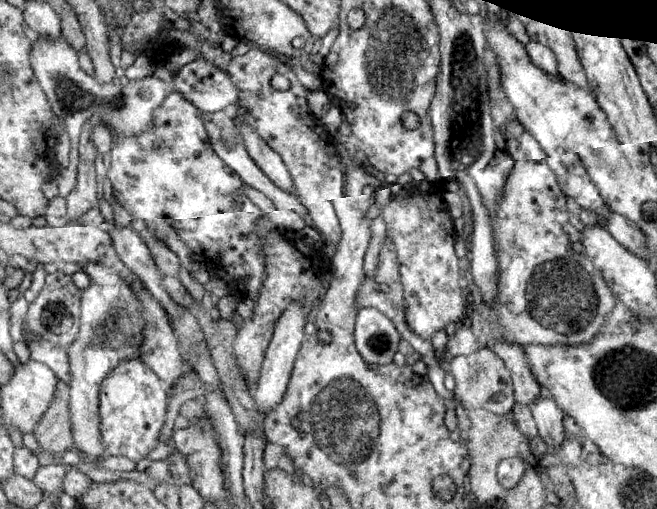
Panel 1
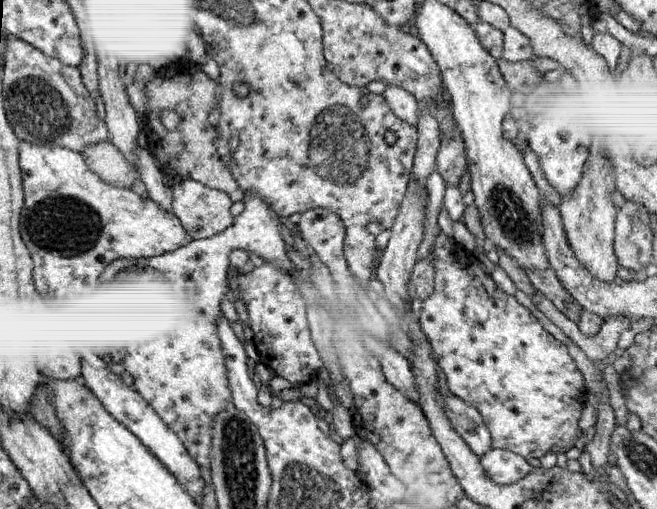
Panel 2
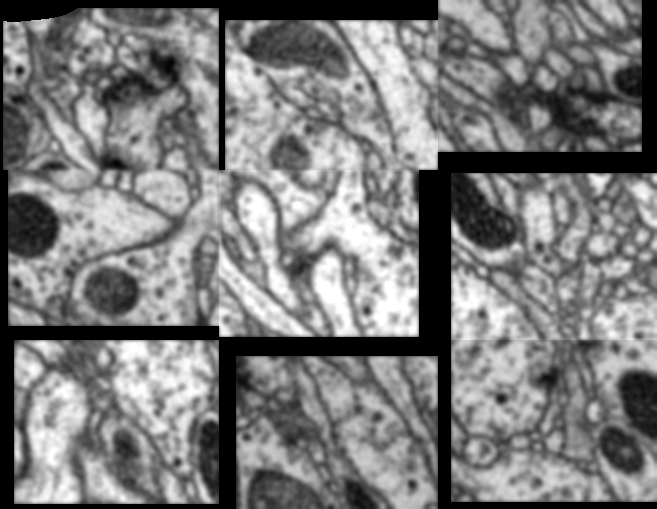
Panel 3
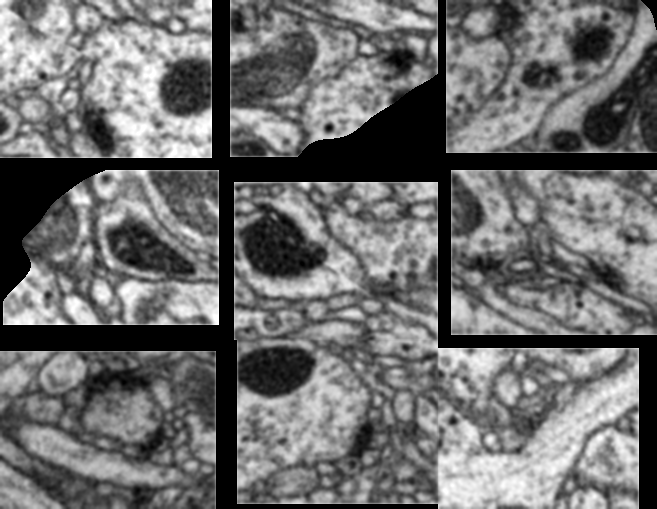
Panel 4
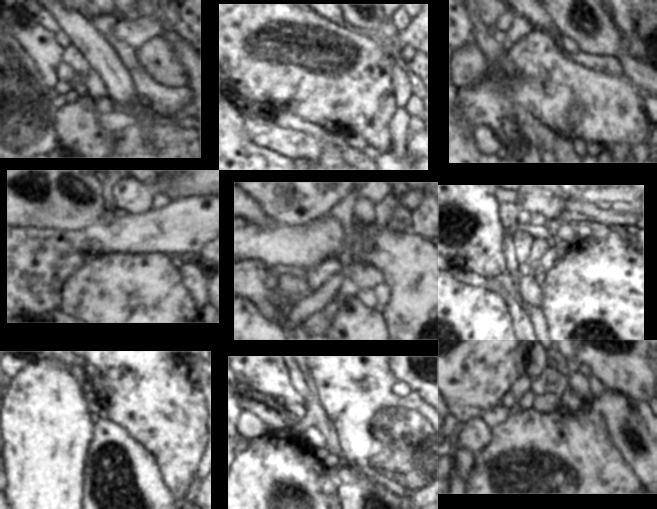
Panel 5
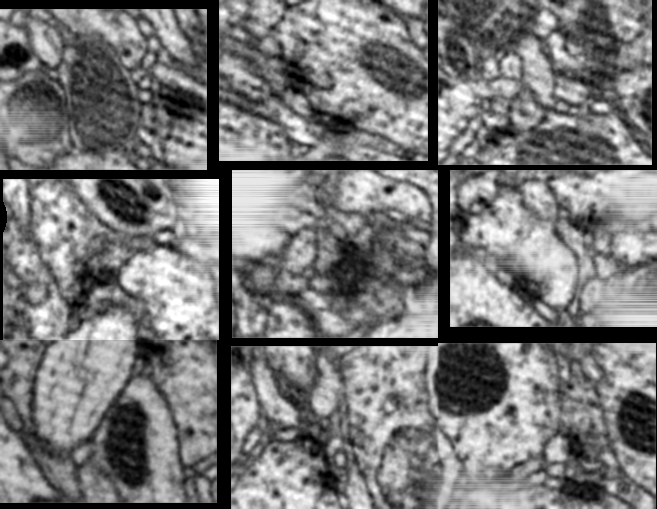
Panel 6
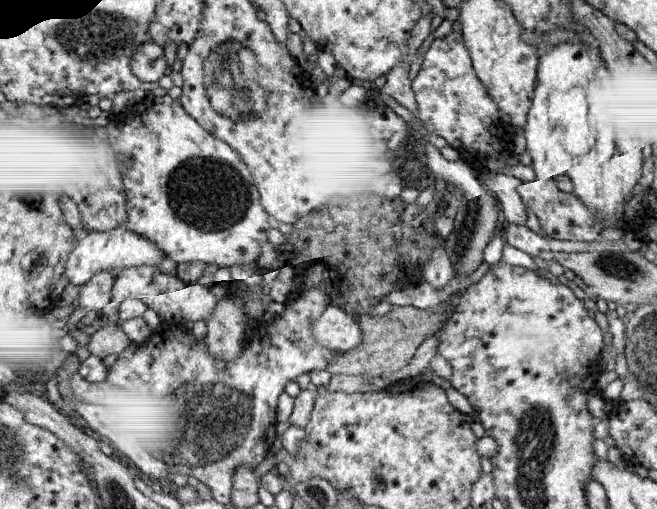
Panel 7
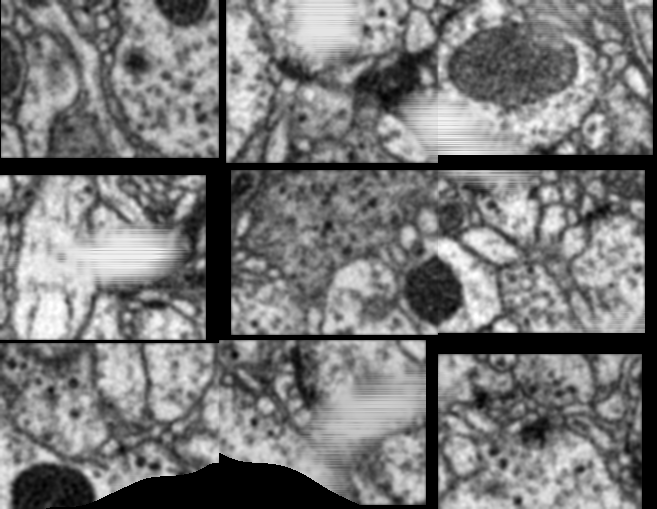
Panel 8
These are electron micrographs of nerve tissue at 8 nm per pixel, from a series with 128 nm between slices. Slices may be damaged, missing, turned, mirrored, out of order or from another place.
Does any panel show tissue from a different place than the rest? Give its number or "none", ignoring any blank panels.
none

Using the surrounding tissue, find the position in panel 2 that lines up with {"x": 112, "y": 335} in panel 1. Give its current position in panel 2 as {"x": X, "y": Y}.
{"x": 577, "y": 208}

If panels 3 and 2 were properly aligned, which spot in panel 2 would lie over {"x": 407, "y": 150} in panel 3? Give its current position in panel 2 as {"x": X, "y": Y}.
{"x": 481, "y": 150}

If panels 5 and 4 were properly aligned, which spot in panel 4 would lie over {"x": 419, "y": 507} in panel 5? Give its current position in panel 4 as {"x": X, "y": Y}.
{"x": 119, "y": 274}

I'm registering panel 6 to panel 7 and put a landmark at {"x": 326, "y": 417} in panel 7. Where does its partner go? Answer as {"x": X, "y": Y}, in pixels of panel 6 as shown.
{"x": 423, "y": 125}

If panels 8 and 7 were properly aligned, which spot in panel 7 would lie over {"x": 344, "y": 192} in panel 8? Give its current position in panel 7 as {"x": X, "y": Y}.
{"x": 360, "y": 263}

